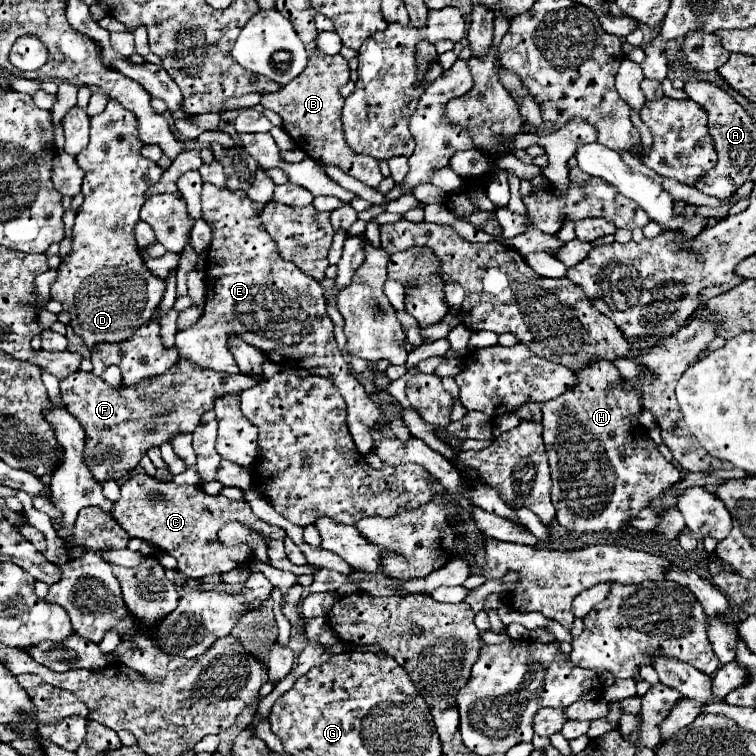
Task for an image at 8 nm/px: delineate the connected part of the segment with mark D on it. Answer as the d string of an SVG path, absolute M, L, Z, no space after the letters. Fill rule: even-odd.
M108 100L108 106L102 114L90 120L90 142L86 150L76 156L78 166L86 172L82 194L84 204L76 214L76 222L72 228L72 250L66 258L62 258L58 266L56 282L50 286L52 300L58 300L64 306L64 312L70 314L70 326L76 336L84 340L84 344L92 350L96 344L118 344L146 324L162 296L166 292L166 282L154 276L136 246L134 228L140 222L140 208L146 200L146 190L160 180L162 168L152 160L140 156L140 136L136 136L136 116L128 112L116 100Z

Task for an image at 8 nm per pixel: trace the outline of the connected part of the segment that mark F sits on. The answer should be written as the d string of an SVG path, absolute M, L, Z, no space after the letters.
M182 360L162 376L144 380L130 388L122 386L120 390L114 390L92 372L76 370L72 376L60 382L60 392L66 410L78 418L86 430L84 458L90 462L92 476L96 476L98 482L104 482L106 478L118 480L128 470L136 468L140 456L148 448L160 446L176 432L194 432L200 416L214 408L216 398L226 394L240 394L242 390L254 388L260 382L262 380L256 376L242 372L212 372Z

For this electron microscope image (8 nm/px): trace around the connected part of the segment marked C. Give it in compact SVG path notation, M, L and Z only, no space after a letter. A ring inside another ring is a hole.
M136 468L130 478L120 488L120 500L114 502L112 512L120 526L128 532L128 536L136 536L146 540L148 544L166 550L178 560L180 572L192 578L202 578L208 572L230 572L238 566L246 566L254 560L254 548L248 542L240 542L234 546L226 546L218 540L220 528L228 520L236 520L246 528L258 532L266 544L274 540L284 540L284 528L270 526L256 518L250 506L244 500L228 500L226 496L210 496L202 488L192 484L174 484L162 482L154 476L146 474L144 468ZM158 490L164 494L164 500L150 500L148 492Z

